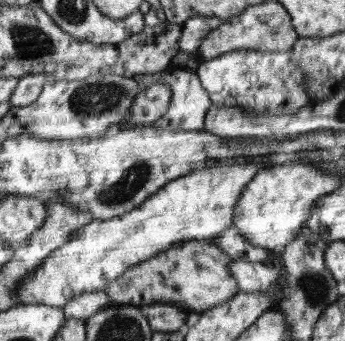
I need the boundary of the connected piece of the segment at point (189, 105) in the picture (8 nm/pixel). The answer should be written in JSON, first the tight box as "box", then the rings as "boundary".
{"box":[151,64,214,131],"boundary":[[[171,64],[161,74],[161,78],[172,86],[172,102],[151,126],[167,131],[203,130],[206,113],[214,103],[201,85],[199,76]]]}

